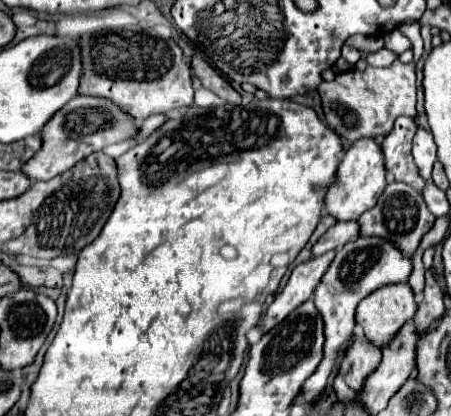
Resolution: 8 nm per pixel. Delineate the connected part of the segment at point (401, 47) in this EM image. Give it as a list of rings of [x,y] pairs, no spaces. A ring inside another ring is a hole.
[[[395,29],[395,31],[387,33],[383,39],[385,39],[385,49],[395,51],[397,55],[401,55],[405,49],[409,49],[409,47],[411,47],[411,41],[409,41],[409,39],[399,31],[399,29]]]

